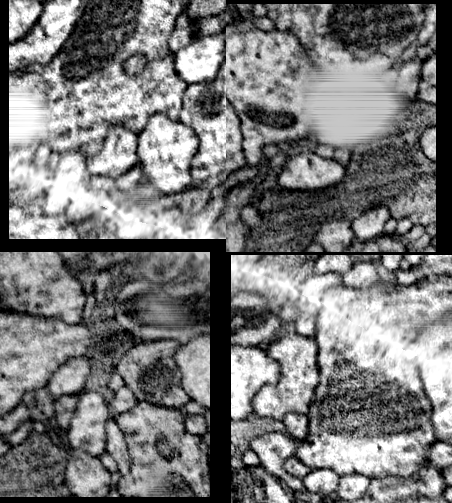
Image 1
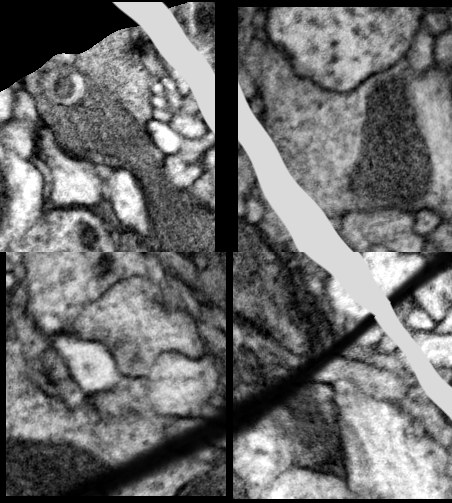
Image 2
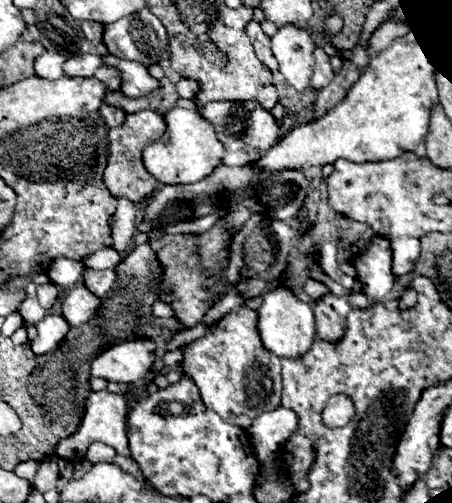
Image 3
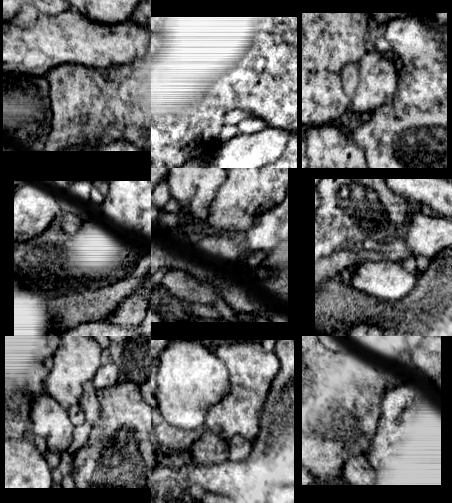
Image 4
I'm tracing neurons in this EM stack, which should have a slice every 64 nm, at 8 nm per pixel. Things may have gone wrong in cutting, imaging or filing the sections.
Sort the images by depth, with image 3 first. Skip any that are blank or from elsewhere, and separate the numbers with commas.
3, 1, 2, 4

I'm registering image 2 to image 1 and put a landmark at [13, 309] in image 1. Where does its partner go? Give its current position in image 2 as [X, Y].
[336, 446]

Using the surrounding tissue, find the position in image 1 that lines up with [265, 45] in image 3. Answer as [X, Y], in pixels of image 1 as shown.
[116, 451]

